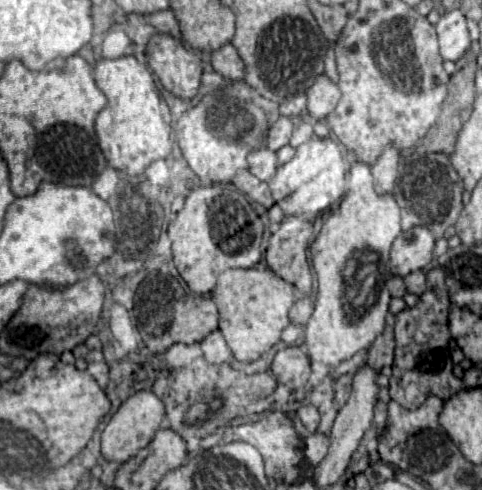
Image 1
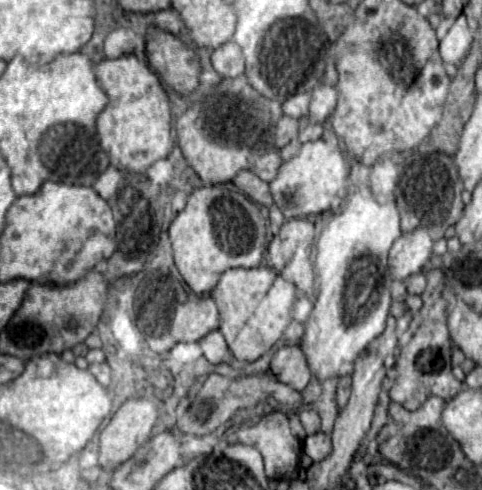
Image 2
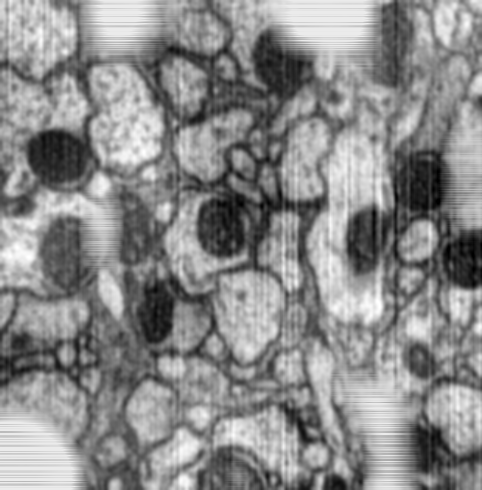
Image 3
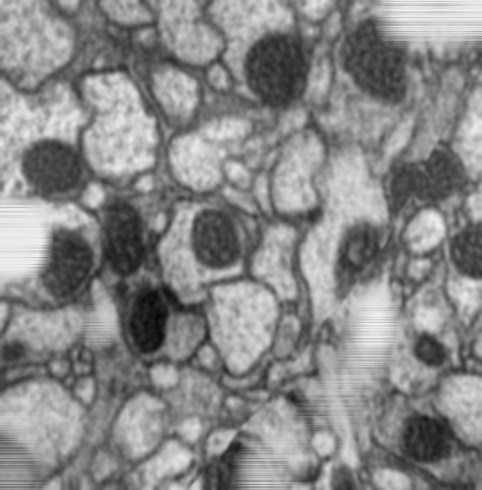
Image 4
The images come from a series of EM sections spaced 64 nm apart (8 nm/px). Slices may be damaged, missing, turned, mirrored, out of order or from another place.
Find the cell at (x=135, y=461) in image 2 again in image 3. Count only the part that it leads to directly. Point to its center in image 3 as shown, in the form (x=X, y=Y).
(x=162, y=463)

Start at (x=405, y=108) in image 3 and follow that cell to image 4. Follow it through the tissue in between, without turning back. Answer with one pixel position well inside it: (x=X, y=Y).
(x=396, y=142)

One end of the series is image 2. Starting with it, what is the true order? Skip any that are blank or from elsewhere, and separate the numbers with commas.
2, 1, 4, 3

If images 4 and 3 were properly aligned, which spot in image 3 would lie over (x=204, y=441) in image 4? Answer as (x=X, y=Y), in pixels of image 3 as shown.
(x=211, y=430)

